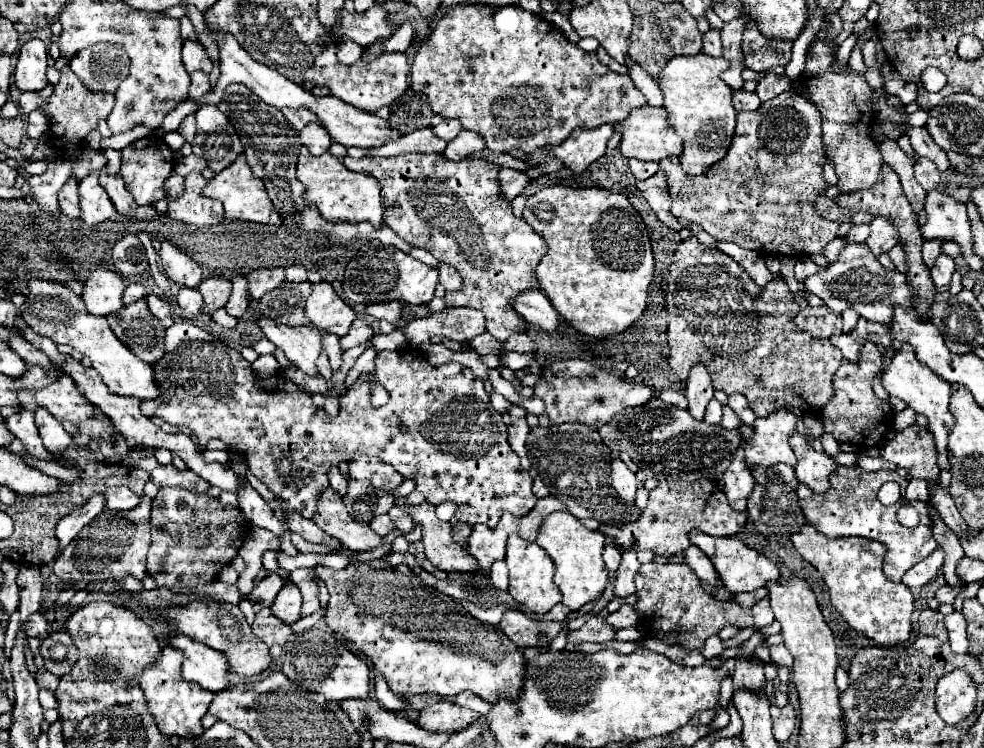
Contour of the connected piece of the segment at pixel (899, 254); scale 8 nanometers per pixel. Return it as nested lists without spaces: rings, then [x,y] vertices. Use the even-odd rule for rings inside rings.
[[[895,245],[895,247],[889,251],[889,257],[891,257],[891,261],[895,263],[895,267],[897,267],[901,273],[907,273],[907,253],[903,253],[901,245]]]

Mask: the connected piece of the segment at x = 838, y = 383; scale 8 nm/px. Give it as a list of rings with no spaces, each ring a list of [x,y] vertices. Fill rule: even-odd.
[[[863,341],[859,351],[859,361],[851,363],[843,359],[841,367],[833,375],[835,395],[833,395],[833,401],[827,407],[823,407],[821,417],[823,417],[825,431],[833,435],[839,443],[851,443],[859,451],[867,451],[877,445],[881,447],[885,443],[885,437],[889,435],[893,425],[893,413],[887,409],[887,403],[877,399],[877,395],[871,389],[873,377],[881,369],[883,365],[881,365],[881,353],[877,345],[871,341]]]

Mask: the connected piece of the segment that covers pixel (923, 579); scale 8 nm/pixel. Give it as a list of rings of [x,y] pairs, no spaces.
[[[937,545],[935,553],[931,553],[931,557],[927,557],[927,559],[921,561],[919,565],[911,567],[911,569],[903,575],[901,583],[907,585],[909,589],[923,587],[925,583],[929,583],[929,581],[937,575],[937,571],[941,569],[941,565],[943,565],[943,549],[939,549],[939,545]]]

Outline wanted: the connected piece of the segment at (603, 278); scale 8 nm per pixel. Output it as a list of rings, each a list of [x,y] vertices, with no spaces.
[[[551,185],[527,197],[523,219],[527,219],[527,223],[539,231],[549,245],[545,257],[537,265],[537,281],[557,313],[579,333],[605,339],[625,331],[643,313],[647,305],[647,289],[655,273],[653,247],[671,249],[671,245],[681,241],[679,231],[683,229],[683,225],[673,217],[671,209],[649,211],[655,215],[651,223],[639,215],[625,195],[597,187],[573,189],[565,185]]]

